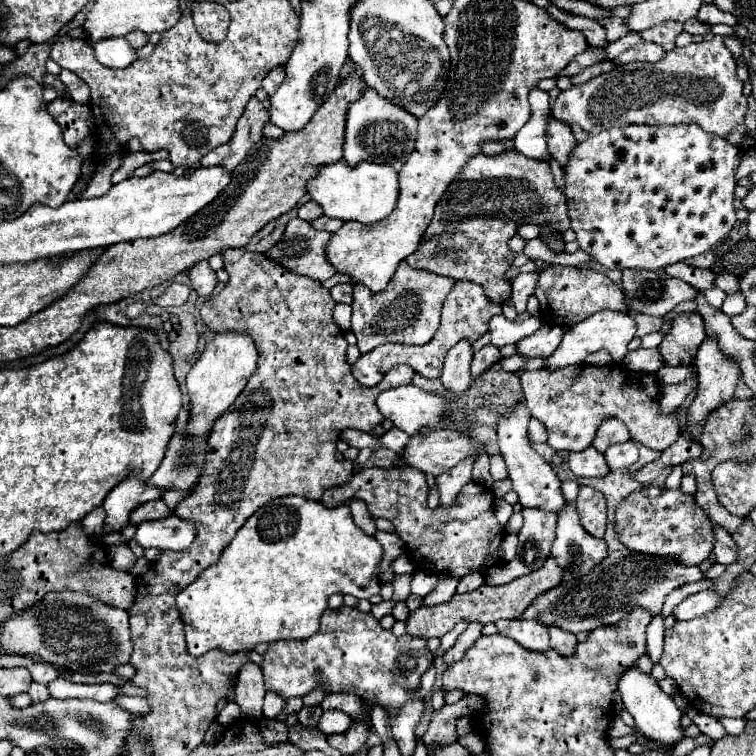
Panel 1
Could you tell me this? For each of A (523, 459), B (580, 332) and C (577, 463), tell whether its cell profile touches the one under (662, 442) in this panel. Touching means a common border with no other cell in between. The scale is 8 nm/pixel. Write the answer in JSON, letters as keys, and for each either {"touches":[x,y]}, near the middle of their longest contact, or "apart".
{"A":{"touches":[527,407]},"B":{"touches":[563,366]},"C":{"touches":[580,451]}}

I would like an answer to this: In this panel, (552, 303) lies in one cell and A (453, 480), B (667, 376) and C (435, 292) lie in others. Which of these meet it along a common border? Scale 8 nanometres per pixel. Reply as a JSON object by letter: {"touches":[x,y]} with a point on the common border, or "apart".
{"A":"apart","B":"apart","C":"apart"}

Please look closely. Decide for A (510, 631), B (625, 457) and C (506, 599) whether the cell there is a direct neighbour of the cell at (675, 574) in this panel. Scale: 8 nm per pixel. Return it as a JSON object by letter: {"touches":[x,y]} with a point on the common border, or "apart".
{"A":{"touches":[535,621]},"B":"apart","C":{"touches":[536,596]}}

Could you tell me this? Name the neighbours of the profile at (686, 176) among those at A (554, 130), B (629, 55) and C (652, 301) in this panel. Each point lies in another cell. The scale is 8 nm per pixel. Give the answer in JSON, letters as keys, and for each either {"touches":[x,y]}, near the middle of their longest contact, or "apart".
{"A":{"touches":[570,154]},"B":"apart","C":{"touches":[642,268]}}

